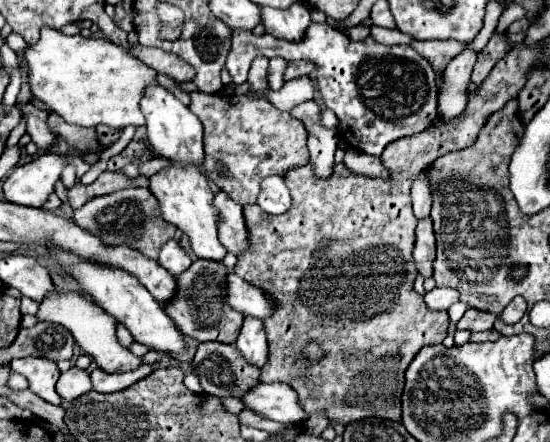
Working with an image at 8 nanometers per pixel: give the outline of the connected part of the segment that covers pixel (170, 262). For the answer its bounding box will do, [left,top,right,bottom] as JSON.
[158,240,192,276]

